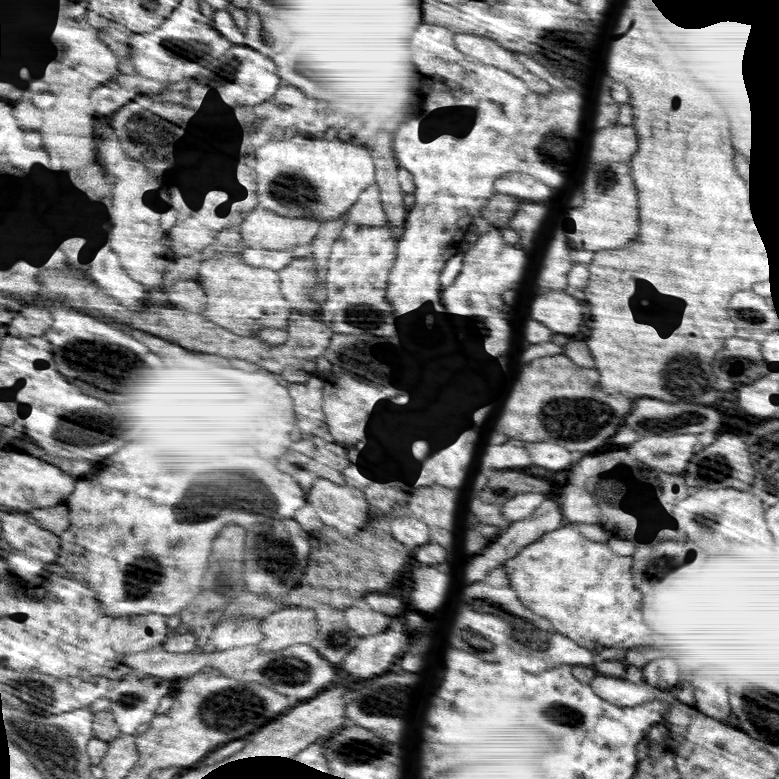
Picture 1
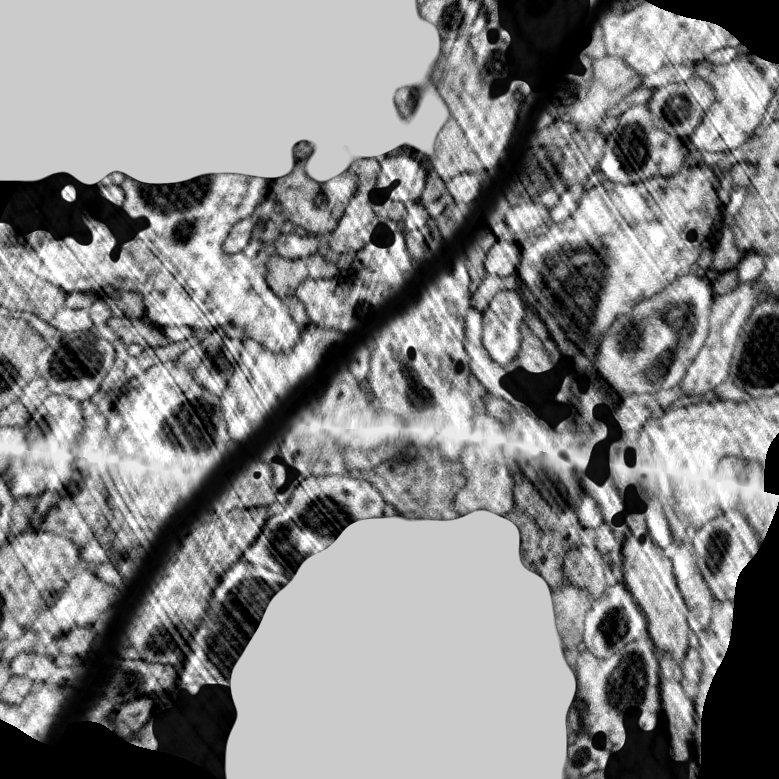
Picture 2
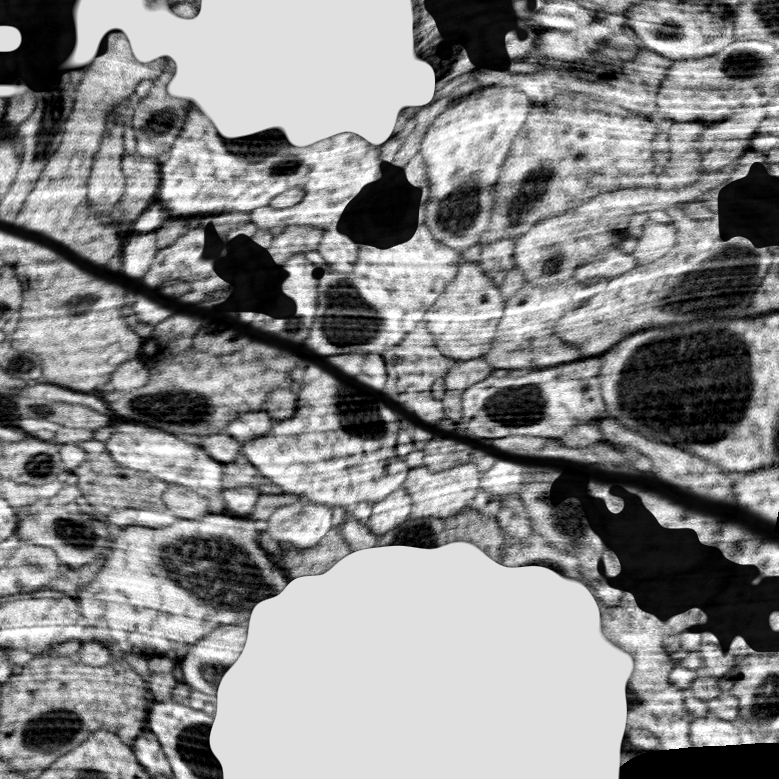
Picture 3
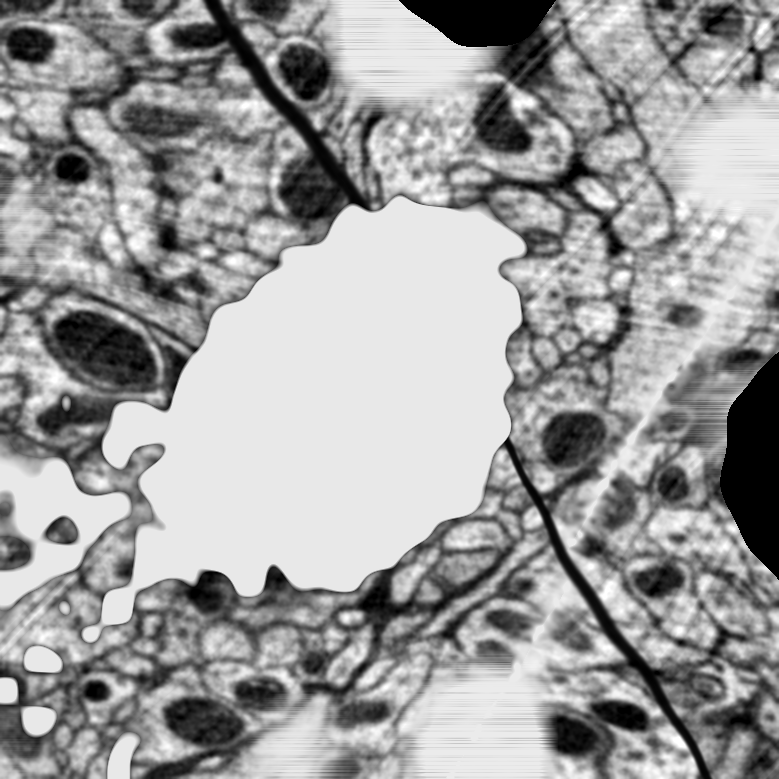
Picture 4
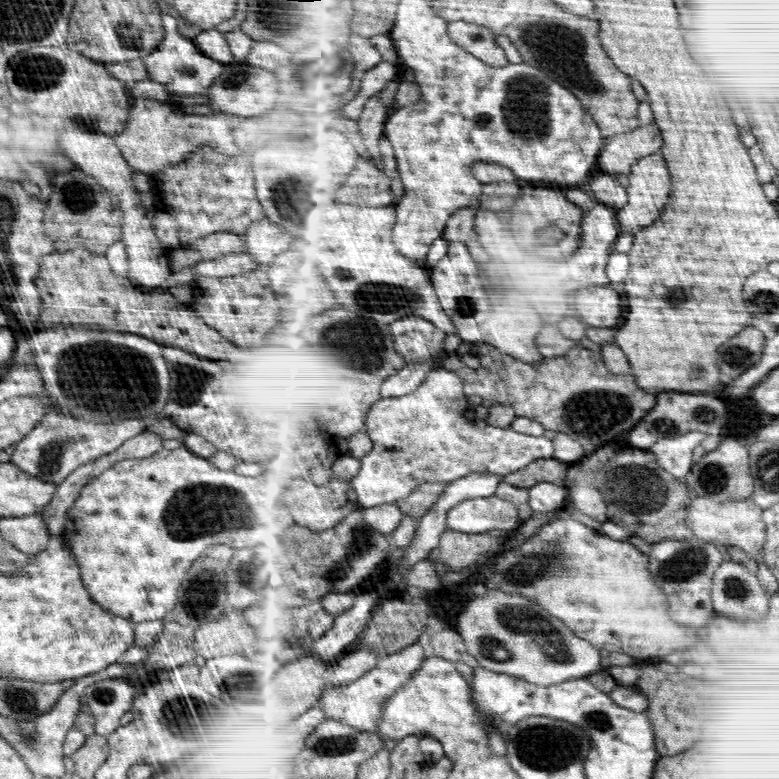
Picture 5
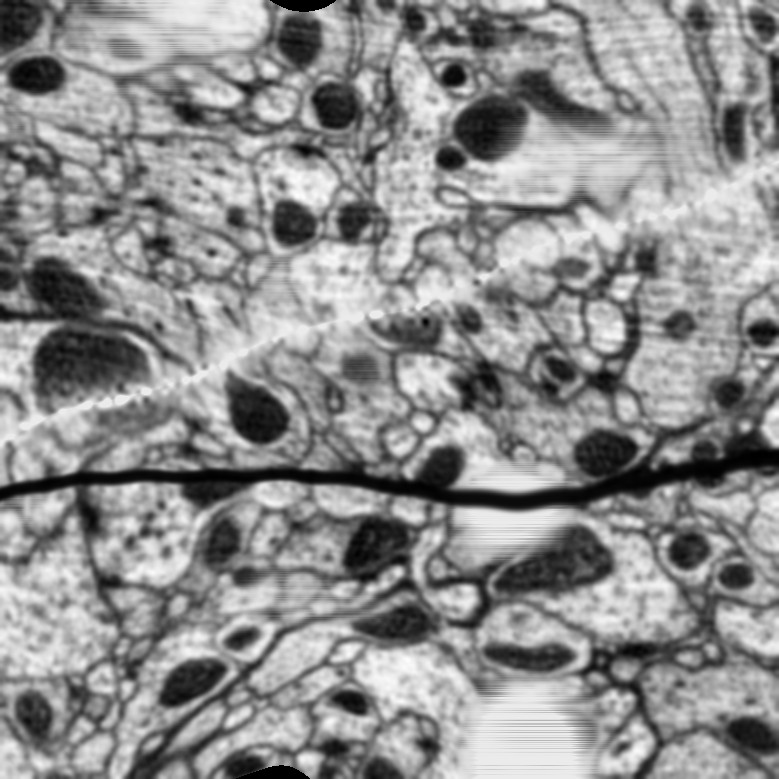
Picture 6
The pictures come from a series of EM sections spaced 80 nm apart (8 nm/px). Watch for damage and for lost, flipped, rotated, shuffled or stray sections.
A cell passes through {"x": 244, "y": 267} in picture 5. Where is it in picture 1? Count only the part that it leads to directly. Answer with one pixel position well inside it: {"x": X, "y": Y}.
{"x": 254, "y": 257}

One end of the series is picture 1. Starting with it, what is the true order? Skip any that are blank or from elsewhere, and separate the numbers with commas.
1, 4, 5, 2, 6, 3

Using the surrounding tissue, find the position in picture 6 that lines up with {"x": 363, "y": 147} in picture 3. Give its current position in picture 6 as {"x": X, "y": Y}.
{"x": 385, "y": 158}

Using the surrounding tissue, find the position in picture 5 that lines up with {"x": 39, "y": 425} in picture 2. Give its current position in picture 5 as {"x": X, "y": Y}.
{"x": 244, "y": 73}

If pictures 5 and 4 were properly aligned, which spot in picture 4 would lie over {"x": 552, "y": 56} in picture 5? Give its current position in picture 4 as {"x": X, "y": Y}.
{"x": 514, "y": 57}

